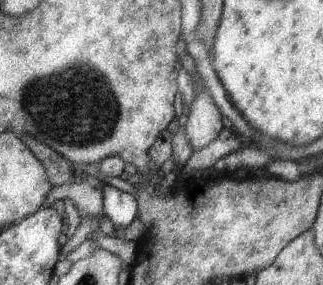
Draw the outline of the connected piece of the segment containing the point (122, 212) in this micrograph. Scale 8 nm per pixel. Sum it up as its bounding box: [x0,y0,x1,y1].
[103,184,139,230]

